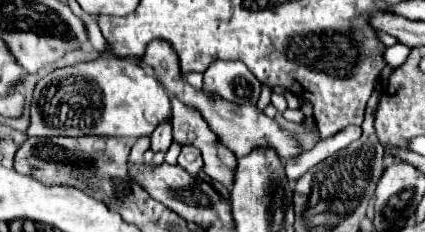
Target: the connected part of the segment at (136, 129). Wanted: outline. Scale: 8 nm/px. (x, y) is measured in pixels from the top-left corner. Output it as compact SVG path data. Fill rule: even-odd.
M98 57L88 63L78 63L72 67L62 67L46 77L38 79L30 105L30 137L78 137L78 135L100 135L100 137L132 137L152 135L160 121L170 119L170 99L158 87L156 77L144 71L140 63Z

